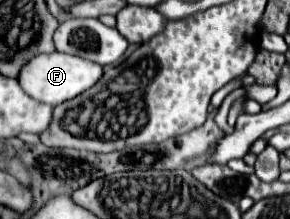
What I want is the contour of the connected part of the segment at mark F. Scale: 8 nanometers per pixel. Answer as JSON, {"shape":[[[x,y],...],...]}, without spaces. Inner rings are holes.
{"shape":[[[42,53],[34,55],[18,73],[18,83],[24,89],[26,95],[30,95],[36,101],[48,103],[48,105],[58,105],[62,101],[68,101],[70,97],[76,97],[78,93],[90,89],[98,79],[102,77],[102,67],[98,63],[92,63],[82,57],[66,55],[66,53]]]}

